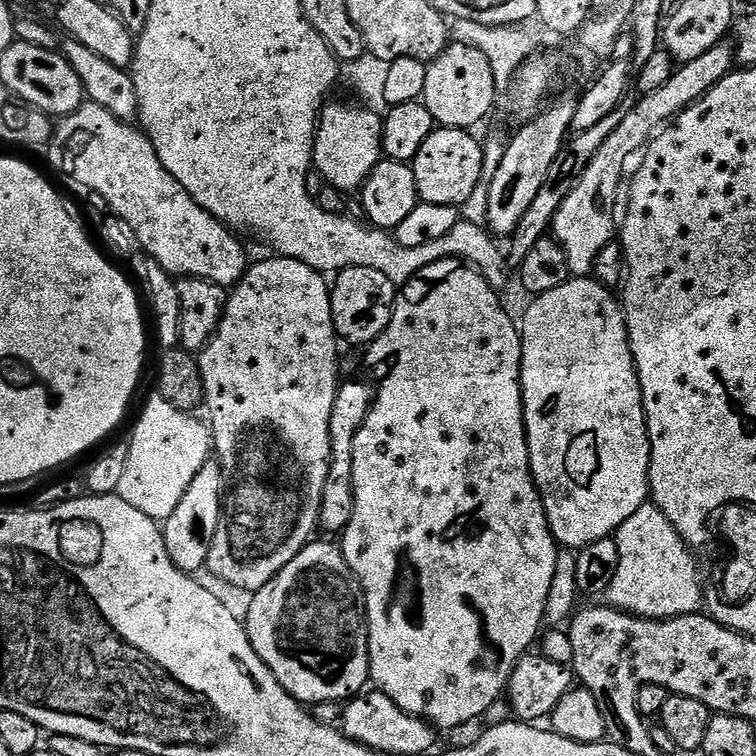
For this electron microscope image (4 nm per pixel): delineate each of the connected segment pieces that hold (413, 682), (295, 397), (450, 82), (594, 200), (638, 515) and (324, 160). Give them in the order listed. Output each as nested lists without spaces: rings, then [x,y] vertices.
[[[449,258],[439,260],[430,266],[422,269],[417,276],[413,276],[407,284],[399,289],[396,297],[396,308],[390,318],[390,326],[377,338],[373,344],[367,345],[368,368],[372,371],[371,383],[374,385],[374,399],[372,409],[364,419],[363,426],[358,430],[354,438],[354,466],[352,467],[352,493],[354,494],[354,514],[350,514],[350,522],[344,527],[342,533],[342,551],[350,570],[356,575],[356,580],[360,584],[360,589],[364,591],[364,609],[368,619],[368,653],[370,654],[370,680],[379,691],[386,693],[387,696],[396,703],[404,712],[412,716],[419,716],[421,720],[428,721],[433,728],[443,730],[443,728],[460,728],[463,724],[468,724],[471,720],[483,717],[507,693],[510,674],[514,674],[514,666],[523,656],[529,655],[532,643],[536,640],[540,628],[545,627],[544,611],[546,610],[546,598],[550,595],[550,582],[558,579],[556,572],[556,551],[558,545],[556,539],[552,537],[552,531],[546,518],[544,503],[540,497],[540,492],[536,489],[536,480],[532,477],[532,463],[528,457],[528,434],[524,430],[524,391],[520,388],[520,367],[522,366],[522,332],[514,321],[508,317],[506,309],[500,305],[501,297],[489,286],[481,277],[475,268],[469,266],[463,259]]]
[[[276,254],[271,258],[273,260],[260,260],[257,264],[255,261],[231,289],[222,322],[210,338],[208,345],[204,347],[204,351],[198,356],[204,383],[204,404],[212,411],[210,435],[214,445],[214,456],[224,471],[226,481],[218,530],[214,534],[214,542],[210,546],[206,568],[207,571],[212,571],[222,583],[229,584],[232,588],[241,588],[242,591],[248,592],[247,594],[256,593],[259,588],[266,586],[266,582],[274,579],[311,541],[314,530],[317,531],[326,490],[326,478],[330,474],[332,465],[330,410],[334,410],[336,389],[338,381],[341,379],[340,352],[336,349],[338,337],[332,317],[332,294],[329,281],[324,281],[327,279],[321,273],[315,272],[313,268],[302,262],[291,260],[289,256]]]
[[[449,43],[441,56],[427,65],[426,86],[422,97],[422,103],[426,110],[430,110],[433,121],[442,128],[463,128],[465,130],[475,129],[475,124],[480,124],[492,112],[496,104],[498,89],[494,82],[494,74],[490,70],[490,62],[486,62],[486,54],[475,46],[465,44]]]
[[[721,42],[712,49],[706,50],[694,61],[686,61],[672,73],[670,82],[654,90],[654,94],[643,94],[632,105],[632,109],[622,118],[618,130],[602,142],[598,154],[586,166],[586,174],[578,178],[578,186],[570,190],[570,198],[558,206],[558,214],[554,214],[551,235],[560,244],[560,249],[568,259],[568,270],[573,277],[592,276],[594,258],[602,251],[602,246],[613,243],[618,236],[618,212],[616,216],[616,203],[621,203],[622,188],[620,183],[624,180],[624,167],[628,159],[639,153],[651,141],[654,133],[661,126],[667,125],[676,119],[689,104],[698,102],[710,91],[714,85],[727,76],[734,68],[734,48],[731,43]]]
[[[646,502],[641,508],[634,510],[634,514],[630,514],[630,518],[626,518],[626,522],[622,522],[622,526],[616,529],[614,539],[618,546],[618,570],[614,574],[614,582],[610,582],[603,594],[607,607],[651,620],[669,620],[675,616],[690,616],[701,611],[706,592],[702,587],[702,572],[697,557],[693,549],[684,543],[678,530],[674,530],[670,518],[666,518],[666,514],[662,514],[662,510],[658,510],[655,504]]]
[[[333,102],[325,103],[324,107],[320,110],[320,118],[316,126],[316,141],[314,142],[314,150],[312,151],[312,168],[329,184],[332,188],[337,188],[340,192],[352,192],[363,189],[366,178],[374,170],[374,166],[380,163],[382,159],[382,153],[384,147],[382,146],[382,130],[384,129],[384,121],[382,116],[378,113],[372,113],[368,107],[365,107],[363,103],[357,102],[357,104],[332,104]]]

